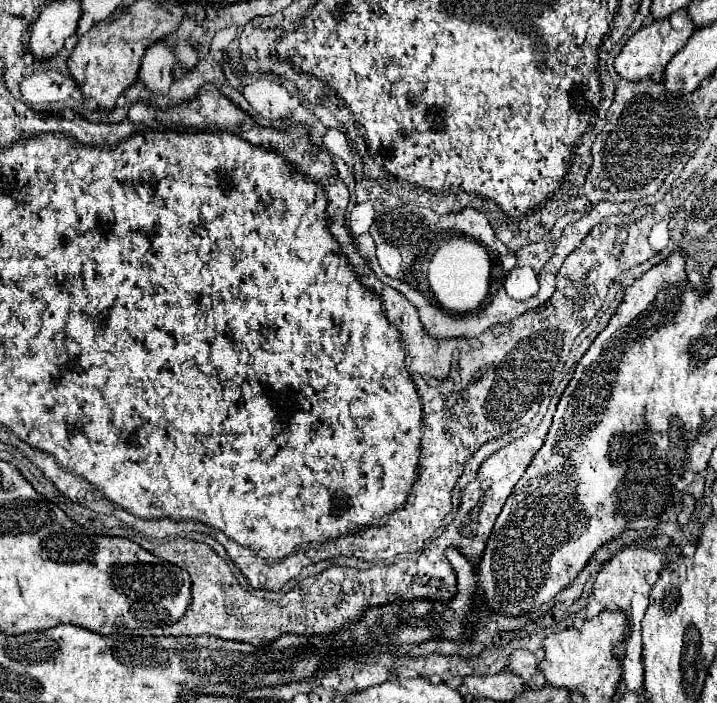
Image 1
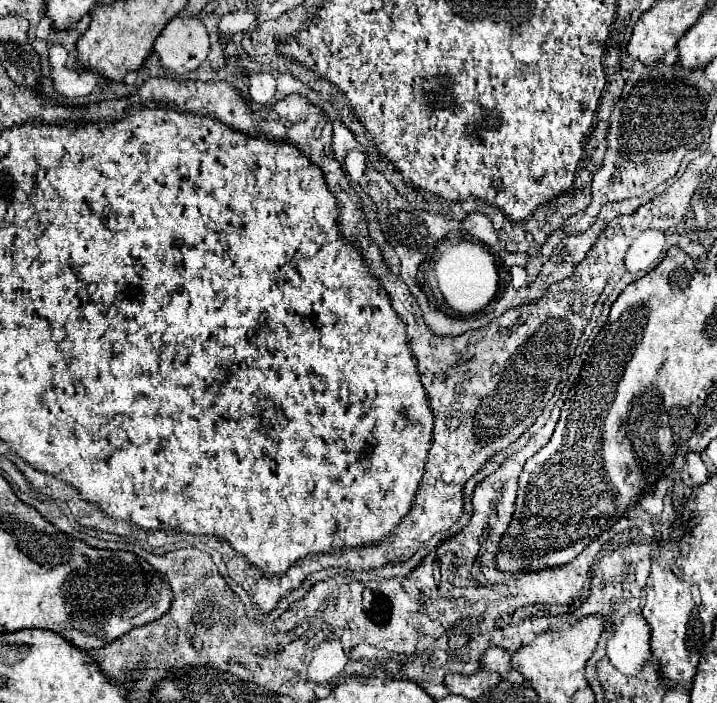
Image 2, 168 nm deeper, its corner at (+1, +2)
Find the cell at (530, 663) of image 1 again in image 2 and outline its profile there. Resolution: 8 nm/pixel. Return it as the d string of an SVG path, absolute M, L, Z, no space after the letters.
M490 647L486 649L482 655L480 655L480 667L486 669L486 671L494 671L498 673L502 679L510 681L510 683L516 683L516 685L522 685L524 679L520 677L520 673L512 671L508 667L508 659L510 659L510 653L506 649L500 649L500 647Z

